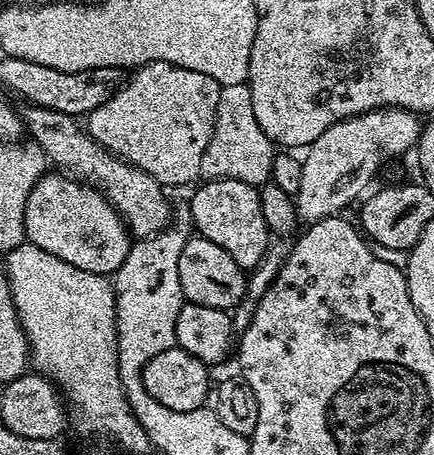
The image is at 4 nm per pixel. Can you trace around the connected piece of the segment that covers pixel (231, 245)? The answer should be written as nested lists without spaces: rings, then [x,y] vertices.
[[[209,179],[201,183],[201,187],[190,198],[195,234],[226,249],[238,266],[245,269],[258,266],[270,249],[270,232],[266,217],[262,217],[259,190],[234,179]]]

